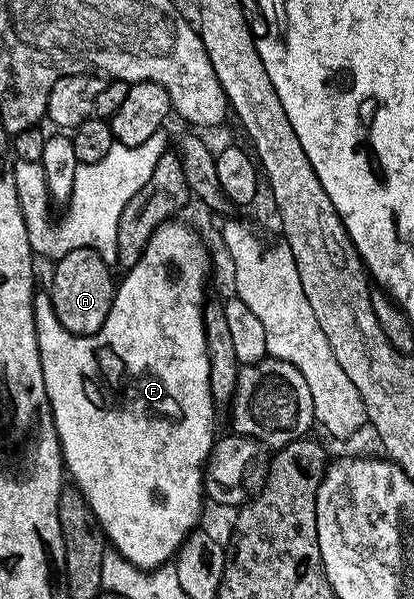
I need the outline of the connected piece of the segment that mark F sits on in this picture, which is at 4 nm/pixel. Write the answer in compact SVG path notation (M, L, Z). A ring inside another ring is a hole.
M180 220L163 222L153 232L149 244L145 244L145 252L126 271L127 274L115 287L115 299L109 308L109 316L105 316L105 324L95 334L71 334L59 323L55 309L51 306L51 296L47 292L35 295L35 327L37 328L37 348L41 356L41 372L45 378L45 396L47 406L51 409L51 419L59 437L59 447L63 453L63 465L66 473L73 481L74 489L87 502L91 517L95 519L104 539L113 545L114 553L133 563L138 570L155 570L159 566L168 565L179 553L179 548L192 530L200 525L199 513L205 503L205 487L203 475L207 457L215 444L215 410L217 404L211 399L209 384L209 356L205 344L205 324L203 323L203 289L207 286L207 269L211 266L211 258L203 247L203 242Z

